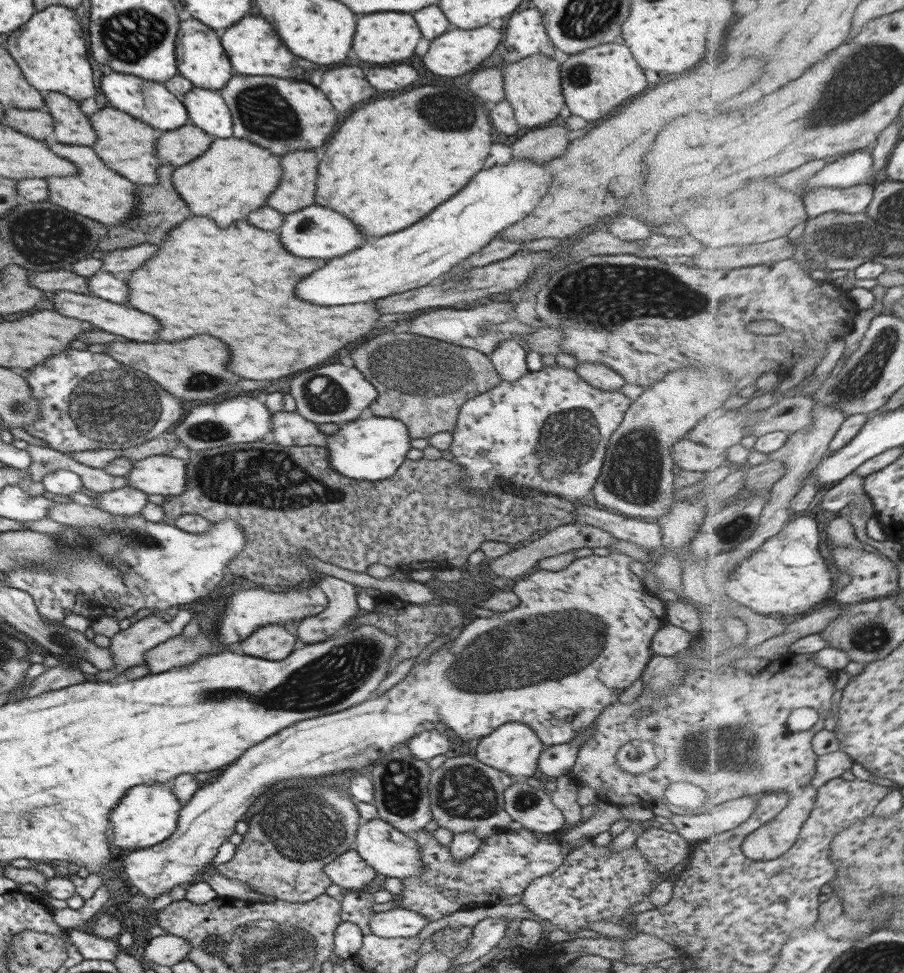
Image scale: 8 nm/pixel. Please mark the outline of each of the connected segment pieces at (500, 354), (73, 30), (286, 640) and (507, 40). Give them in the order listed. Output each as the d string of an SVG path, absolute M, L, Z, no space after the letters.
M509 338L499 342L488 358L492 367L499 373L500 380L513 381L527 373L526 353L527 351L522 347L521 342Z
M50 5L35 12L25 24L13 30L7 37L5 50L35 90L42 93L59 92L81 103L95 94L87 48L81 36L83 33L74 10Z
M263 626L239 642L241 654L255 658L285 658L295 646L295 638L283 626Z
M534 7L509 16L503 40L497 46L503 60L514 63L531 55L553 56L555 48L543 32L540 17Z

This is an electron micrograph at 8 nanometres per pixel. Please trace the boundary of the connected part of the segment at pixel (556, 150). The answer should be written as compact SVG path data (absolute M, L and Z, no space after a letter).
M562 121L530 130L531 132L526 132L525 136L509 146L511 158L543 165L543 162L563 154L565 147L570 144L566 137L567 126Z

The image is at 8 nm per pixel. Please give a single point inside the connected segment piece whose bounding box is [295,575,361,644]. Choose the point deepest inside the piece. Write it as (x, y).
(342, 607)

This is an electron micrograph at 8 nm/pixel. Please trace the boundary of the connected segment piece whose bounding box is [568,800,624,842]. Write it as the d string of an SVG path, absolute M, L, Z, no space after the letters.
M598 800L595 804L595 811L587 820L581 821L576 827L573 826L568 834L569 840L576 842L582 837L592 838L605 830L609 830L609 826L613 822L624 820L619 807L610 805L603 800Z

